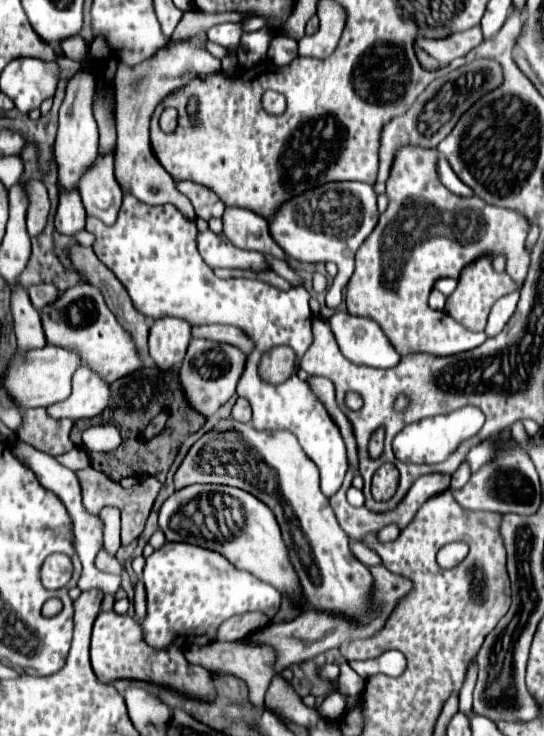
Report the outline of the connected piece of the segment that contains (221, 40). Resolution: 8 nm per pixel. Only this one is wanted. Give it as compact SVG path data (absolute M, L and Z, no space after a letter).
M233 25L233 27L215 27L215 29L207 31L209 41L219 43L223 47L237 47L241 35L243 35L243 31L237 25Z

